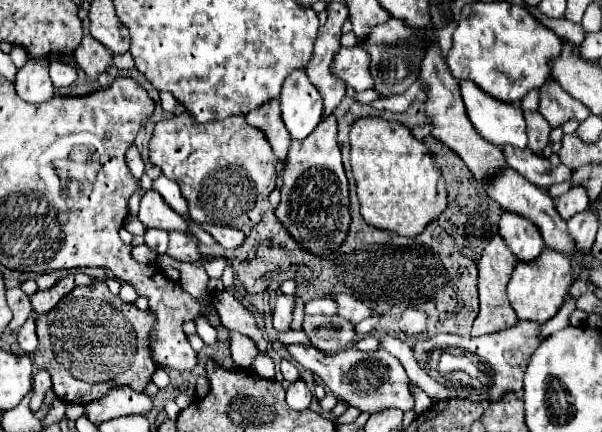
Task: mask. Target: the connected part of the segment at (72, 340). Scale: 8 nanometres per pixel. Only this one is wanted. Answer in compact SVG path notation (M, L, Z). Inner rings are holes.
M106 282L76 286L52 312L36 318L38 348L34 352L34 364L50 372L54 394L66 404L88 404L114 386L130 386L142 392L156 370L150 356L152 318L150 310L142 312L134 304L126 304L118 296L112 296ZM110 308L122 314L122 322L130 324L132 334L126 334L128 326L110 324Z

